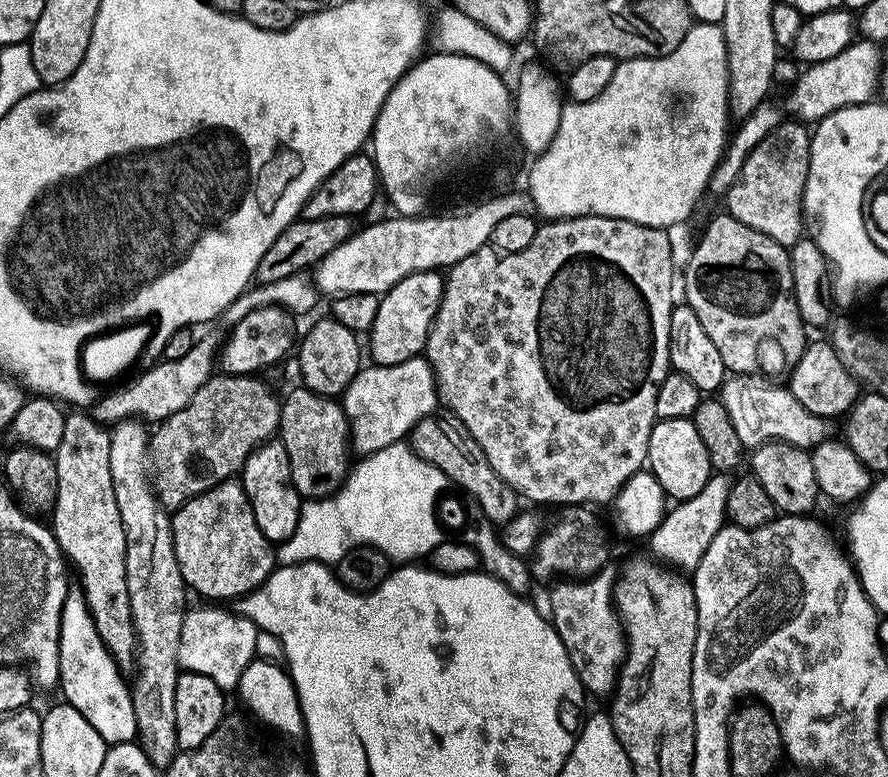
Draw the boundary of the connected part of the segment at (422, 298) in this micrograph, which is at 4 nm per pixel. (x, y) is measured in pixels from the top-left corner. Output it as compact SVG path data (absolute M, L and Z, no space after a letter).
M439 271L415 272L380 296L376 321L370 333L372 364L394 366L423 353L444 297L444 281L445 277Z

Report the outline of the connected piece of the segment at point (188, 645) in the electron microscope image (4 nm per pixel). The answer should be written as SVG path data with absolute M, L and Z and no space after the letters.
M210 606L214 608L192 608L189 607L184 613L182 622L182 638L178 638L178 662L185 672L194 674L206 674L206 678L214 678L218 686L225 690L235 689L240 683L240 676L246 670L246 666L252 663L256 656L256 633L258 631L255 624L229 610L224 606Z

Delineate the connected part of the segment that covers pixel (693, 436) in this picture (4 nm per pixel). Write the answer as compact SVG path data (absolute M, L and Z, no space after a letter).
M657 419L650 434L646 464L661 484L665 495L676 502L694 498L694 494L698 494L698 490L702 490L702 486L706 486L706 482L714 475L710 454L706 452L706 446L702 444L702 438L698 436L691 419Z

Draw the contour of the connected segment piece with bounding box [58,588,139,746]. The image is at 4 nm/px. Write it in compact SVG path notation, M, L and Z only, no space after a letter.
M74 588L71 589L66 598L66 602L63 603L63 612L62 612L62 622L60 623L59 628L59 689L62 690L64 696L63 699L70 705L74 706L76 710L92 726L94 726L95 730L97 730L99 736L103 738L104 742L108 745L113 744L123 744L123 743L131 743L132 741L135 741L137 739L137 736L139 735L139 732L137 730L137 719L134 715L134 708L133 708L133 700L132 700L132 694L131 694L131 687L129 686L128 682L125 682L123 676L123 671L117 666L116 660L113 658L113 656L110 654L108 648L106 647L105 643L102 642L101 635L98 634L97 627L94 626L94 620L93 616L89 612L89 606L88 603L85 600L85 594L81 589Z

